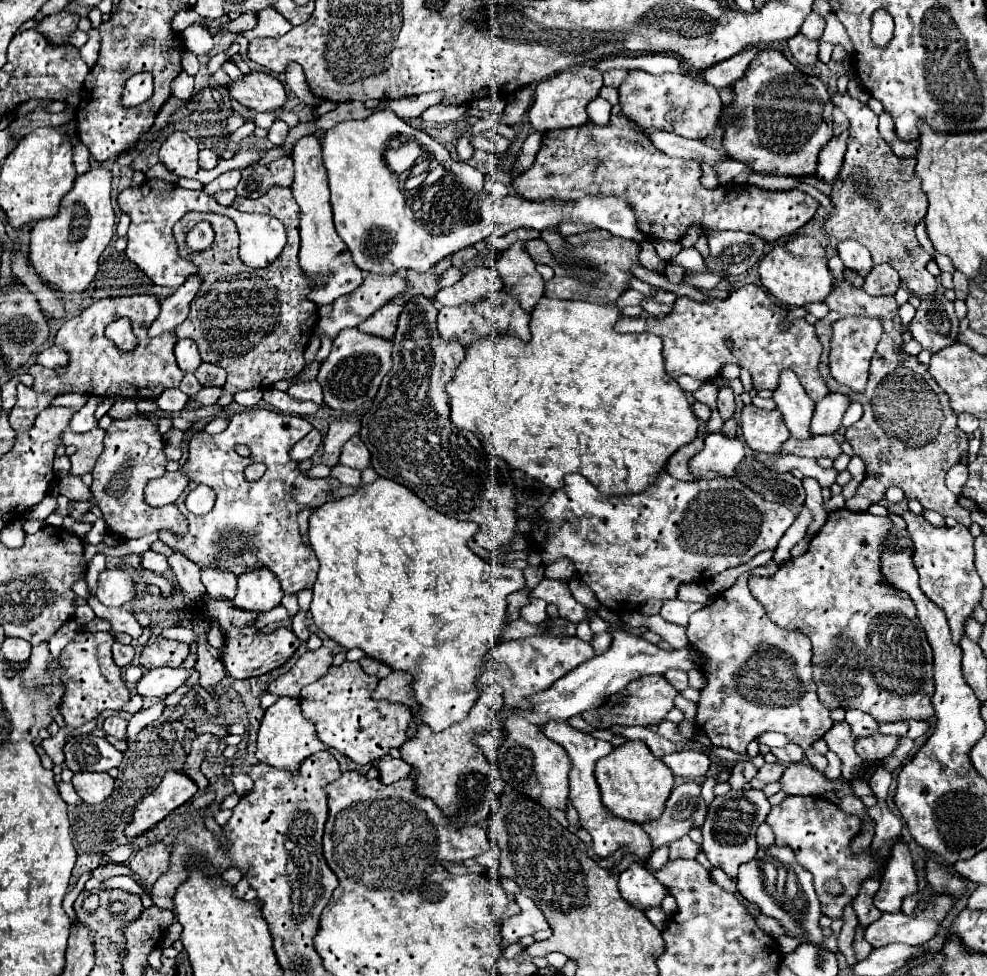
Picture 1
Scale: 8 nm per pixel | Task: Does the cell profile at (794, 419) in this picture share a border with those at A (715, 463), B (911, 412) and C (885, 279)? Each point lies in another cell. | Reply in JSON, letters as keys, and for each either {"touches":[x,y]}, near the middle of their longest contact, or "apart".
{"A":"apart","B":"apart","C":"apart"}

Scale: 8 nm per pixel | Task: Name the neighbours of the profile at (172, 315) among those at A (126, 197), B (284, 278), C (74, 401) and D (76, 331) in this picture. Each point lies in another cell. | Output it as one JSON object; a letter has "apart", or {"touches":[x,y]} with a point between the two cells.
{"A":{"touches":[185,280]},"B":{"touches":[189,311]},"C":"apart","D":{"touches":[153,323]}}

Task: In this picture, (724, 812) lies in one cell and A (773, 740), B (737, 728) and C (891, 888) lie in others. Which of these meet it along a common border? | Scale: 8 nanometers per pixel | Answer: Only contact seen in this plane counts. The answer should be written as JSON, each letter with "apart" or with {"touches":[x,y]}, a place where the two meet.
{"A":"apart","B":"apart","C":"apart"}

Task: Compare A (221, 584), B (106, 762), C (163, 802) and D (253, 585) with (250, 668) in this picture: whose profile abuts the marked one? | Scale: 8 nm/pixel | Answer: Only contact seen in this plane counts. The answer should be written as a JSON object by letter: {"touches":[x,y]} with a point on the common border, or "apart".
{"A":{"touches":[218,598]},"B":"apart","C":"apart","D":{"touches":[242,609]}}

